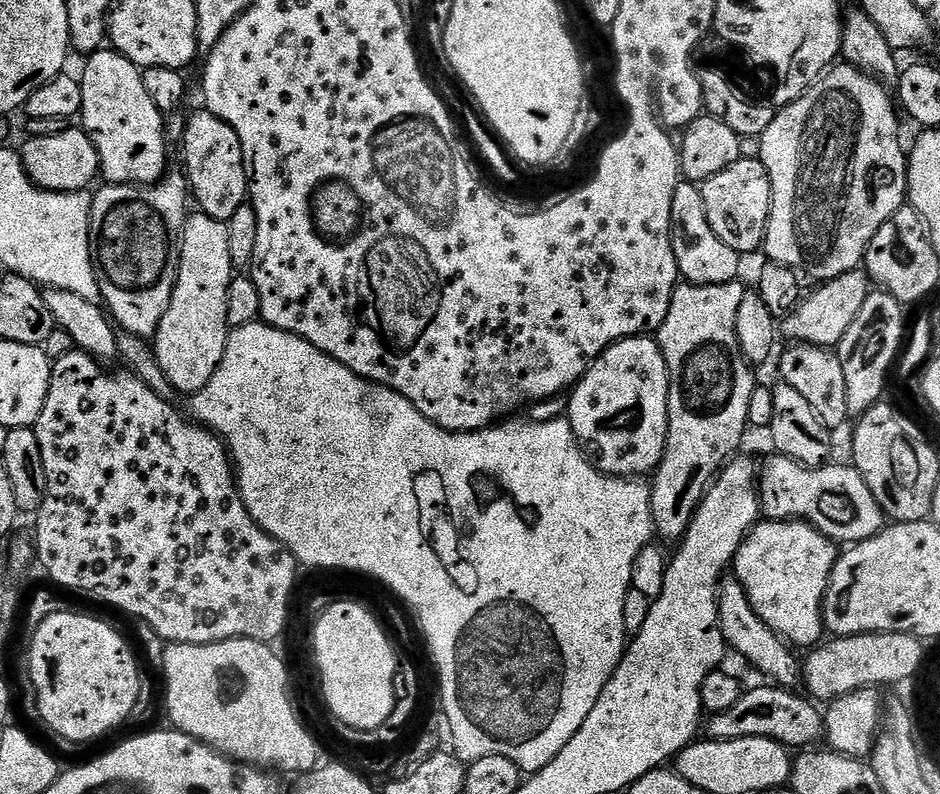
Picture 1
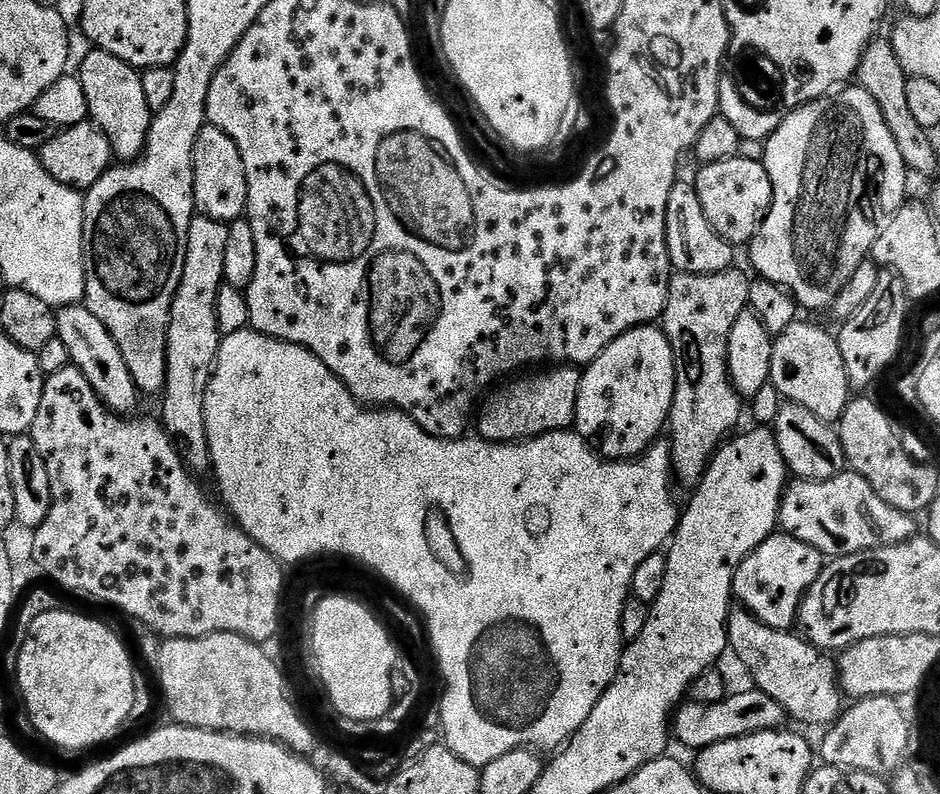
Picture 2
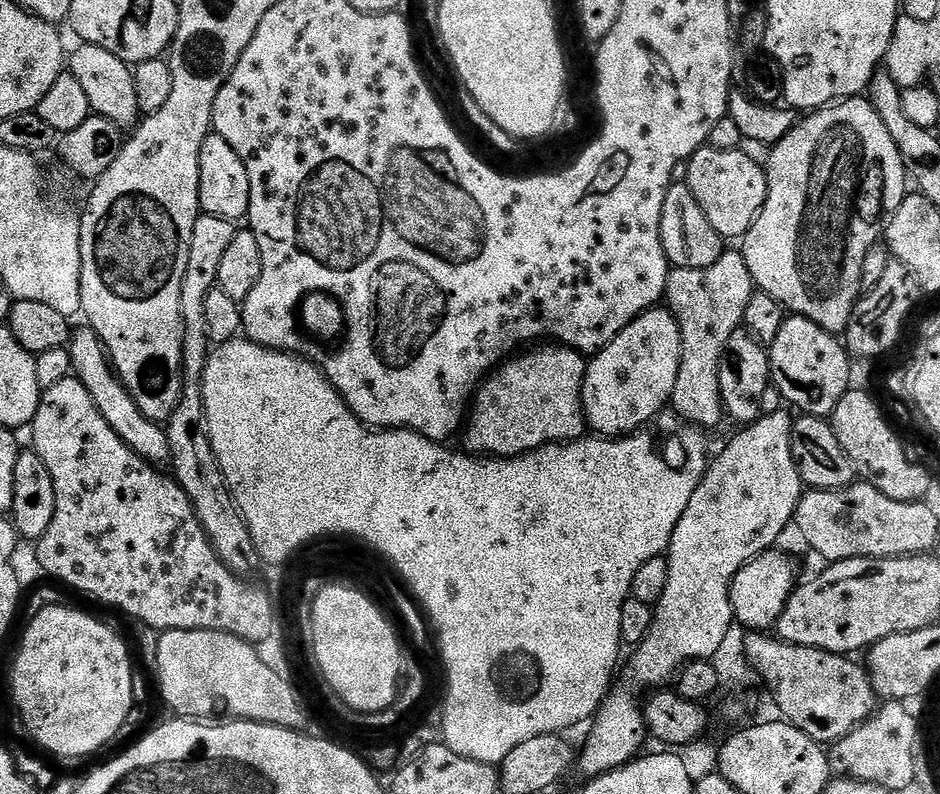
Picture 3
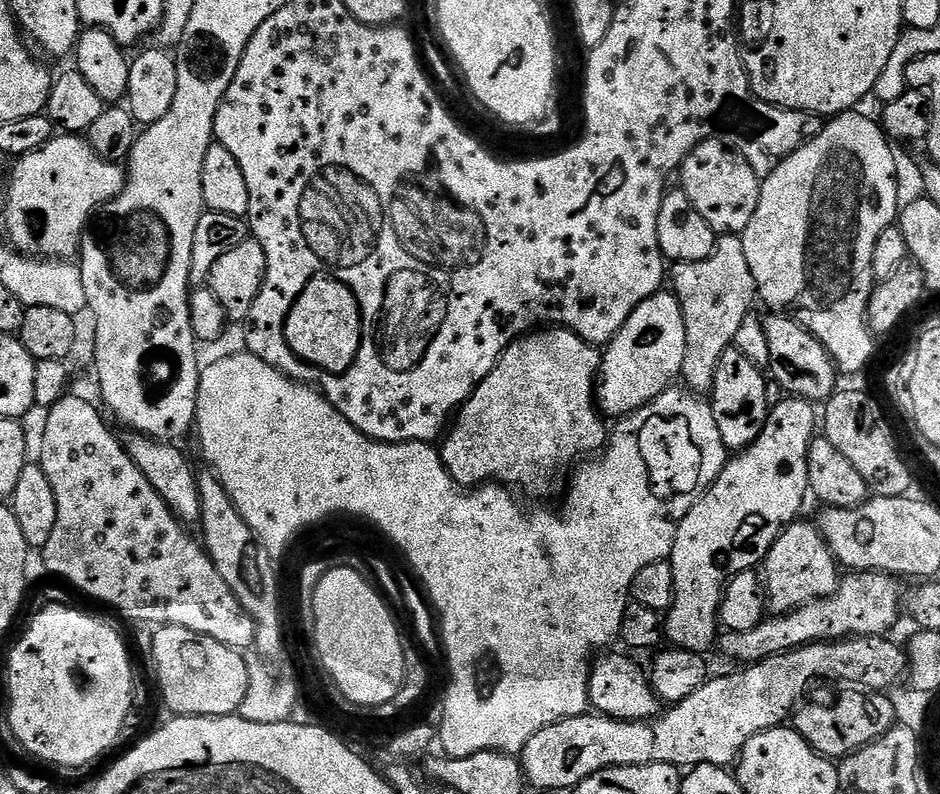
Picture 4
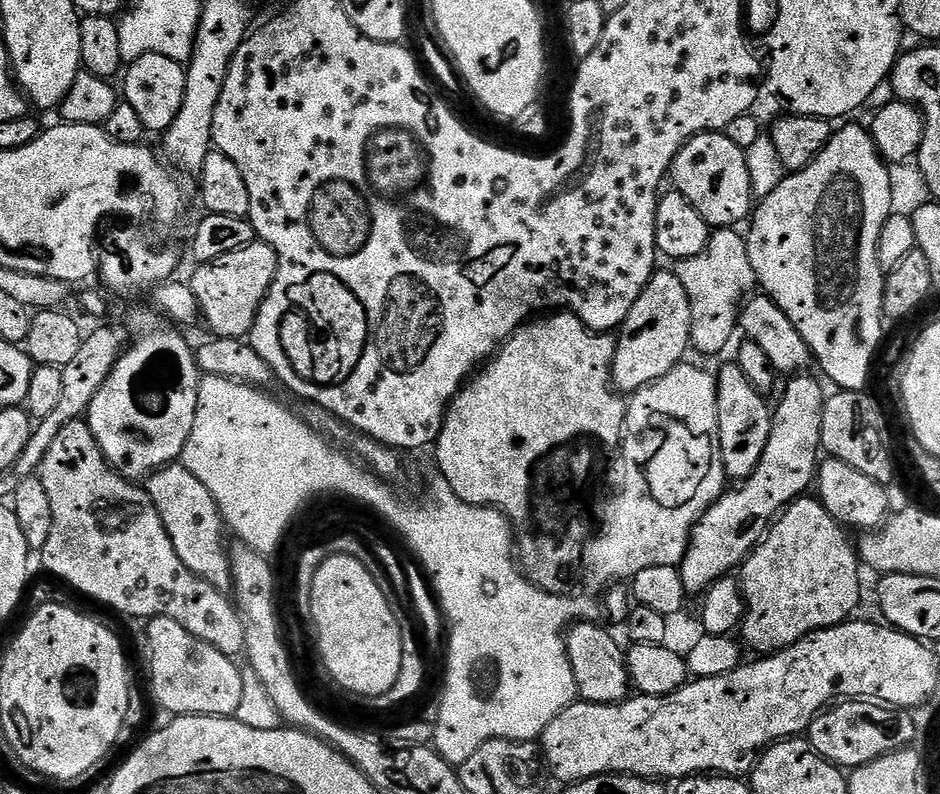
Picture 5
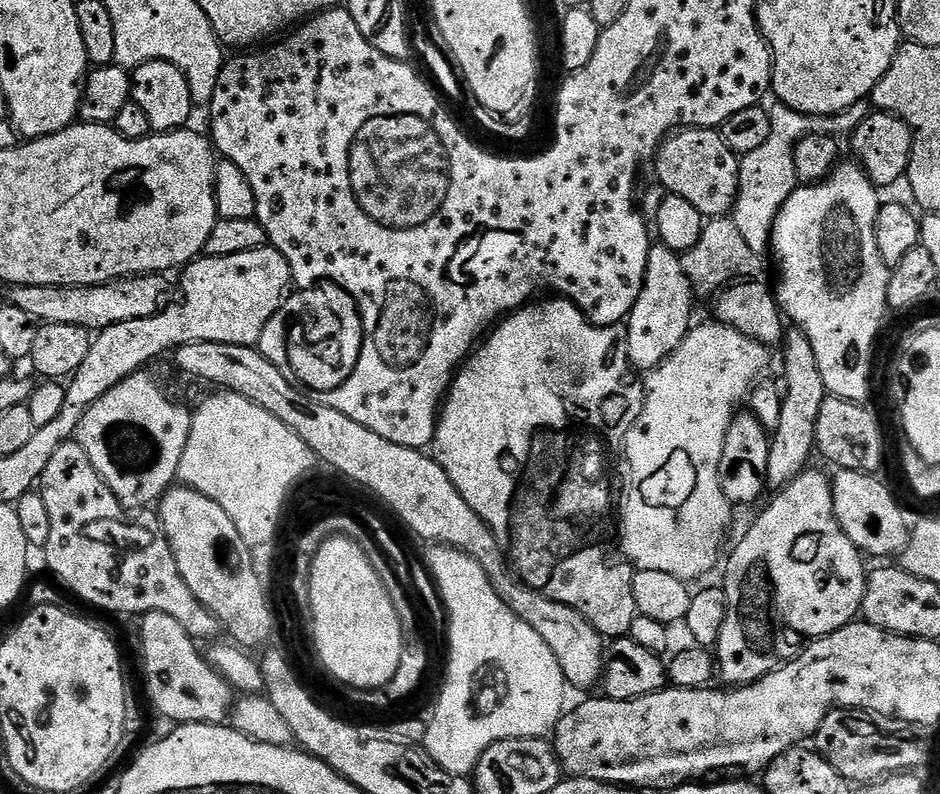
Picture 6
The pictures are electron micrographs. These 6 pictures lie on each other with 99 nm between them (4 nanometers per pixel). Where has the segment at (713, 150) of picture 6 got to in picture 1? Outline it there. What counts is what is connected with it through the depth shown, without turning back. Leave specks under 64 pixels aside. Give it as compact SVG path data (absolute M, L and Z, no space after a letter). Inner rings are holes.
M742 158L734 162L734 166L726 166L722 174L714 174L714 178L700 185L700 193L702 202L706 202L706 218L710 218L714 234L718 234L726 246L734 246L734 250L741 254L759 253L763 249L772 213L772 183L766 166L759 158Z

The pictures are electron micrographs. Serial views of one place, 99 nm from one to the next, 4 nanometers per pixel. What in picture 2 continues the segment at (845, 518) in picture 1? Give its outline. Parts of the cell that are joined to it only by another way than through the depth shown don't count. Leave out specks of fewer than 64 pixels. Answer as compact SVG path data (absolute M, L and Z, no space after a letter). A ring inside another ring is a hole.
M845 470L825 480L793 479L784 489L778 528L814 546L824 557L835 558L910 540L918 532L916 520L913 513L899 512L890 502L882 502L866 478Z

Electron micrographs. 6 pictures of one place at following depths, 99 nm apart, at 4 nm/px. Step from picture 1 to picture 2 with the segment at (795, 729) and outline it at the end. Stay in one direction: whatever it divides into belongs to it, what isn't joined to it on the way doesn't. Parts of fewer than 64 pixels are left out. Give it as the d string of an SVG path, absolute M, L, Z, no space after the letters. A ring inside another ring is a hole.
M759 690L752 692L736 692L724 697L722 702L709 704L693 704L684 702L675 709L670 720L670 732L680 744L691 750L709 748L718 742L726 742L730 738L742 738L755 732L775 732L786 720L784 708L770 698L770 694ZM736 692L736 693L735 693Z

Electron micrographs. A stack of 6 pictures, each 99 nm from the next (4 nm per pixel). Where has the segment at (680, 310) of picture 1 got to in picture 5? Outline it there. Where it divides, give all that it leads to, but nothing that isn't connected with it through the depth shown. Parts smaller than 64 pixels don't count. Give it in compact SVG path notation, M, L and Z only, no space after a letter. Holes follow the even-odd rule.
M717 228L709 235L702 254L694 254L694 258L678 260L674 264L678 282L686 286L690 298L690 344L704 356L722 351L731 342L732 335L737 335L740 309L746 300L744 292L751 293L757 287L754 266L750 266L747 239L738 233L736 228Z

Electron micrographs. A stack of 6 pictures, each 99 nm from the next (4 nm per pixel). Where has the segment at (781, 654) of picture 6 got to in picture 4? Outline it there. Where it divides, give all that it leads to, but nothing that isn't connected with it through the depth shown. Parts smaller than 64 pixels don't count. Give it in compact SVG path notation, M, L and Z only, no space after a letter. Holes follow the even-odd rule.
M800 523L787 525L762 561L762 588L766 593L766 604L776 614L792 612L804 604L834 594L842 579L837 558L824 541L819 527L815 523Z

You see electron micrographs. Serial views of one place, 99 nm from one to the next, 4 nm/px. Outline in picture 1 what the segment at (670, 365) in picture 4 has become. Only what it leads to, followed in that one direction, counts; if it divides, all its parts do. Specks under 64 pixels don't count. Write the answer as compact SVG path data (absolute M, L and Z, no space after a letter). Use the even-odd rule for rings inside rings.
M645 334L611 344L571 389L566 419L572 423L585 456L599 472L625 478L655 473L668 437L668 371L659 343Z

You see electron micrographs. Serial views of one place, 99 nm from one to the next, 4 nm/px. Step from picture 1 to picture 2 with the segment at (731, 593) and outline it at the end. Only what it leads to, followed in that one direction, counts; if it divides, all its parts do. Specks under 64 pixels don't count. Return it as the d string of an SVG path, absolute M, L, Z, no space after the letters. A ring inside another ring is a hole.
M743 606L733 607L728 613L728 647L752 675L756 683L753 685L770 694L791 719L793 716L804 724L835 724L842 711L842 689L831 655L815 648L795 631L779 632L766 626Z

